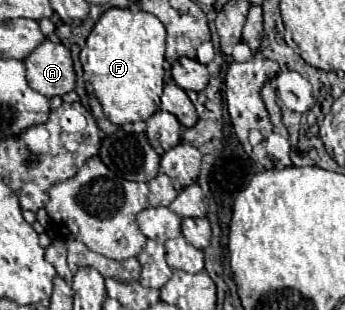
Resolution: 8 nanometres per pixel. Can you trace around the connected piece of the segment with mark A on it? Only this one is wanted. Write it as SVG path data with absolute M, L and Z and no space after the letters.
M46 39L24 59L24 65L28 85L48 99L70 93L76 87L73 60L62 43Z

